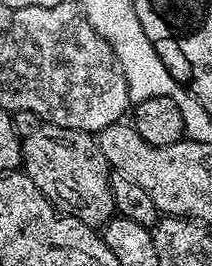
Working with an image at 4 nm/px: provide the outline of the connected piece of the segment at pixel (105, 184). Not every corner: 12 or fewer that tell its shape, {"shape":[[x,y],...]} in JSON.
{"shape":[[42,124],[23,173],[62,214],[102,228],[113,171],[89,131]]}

